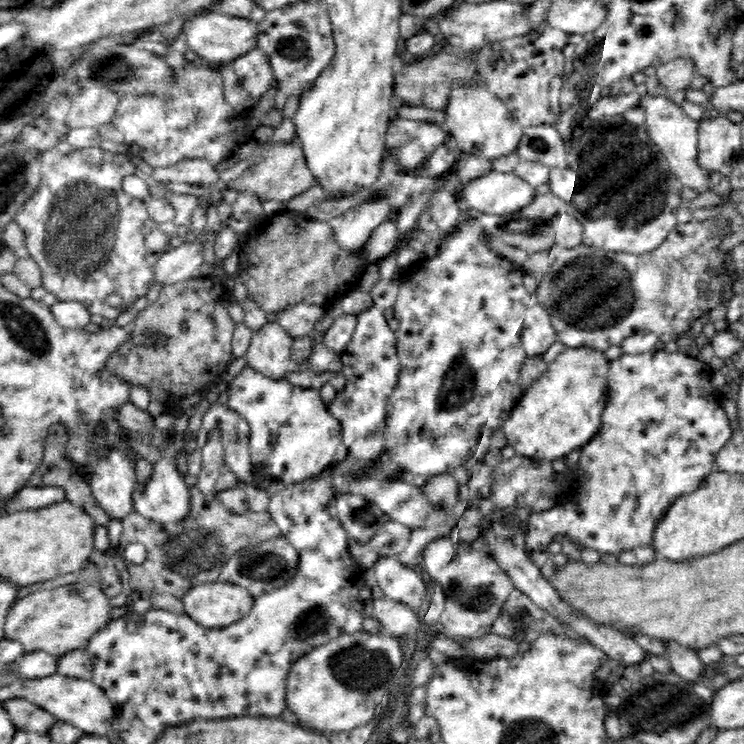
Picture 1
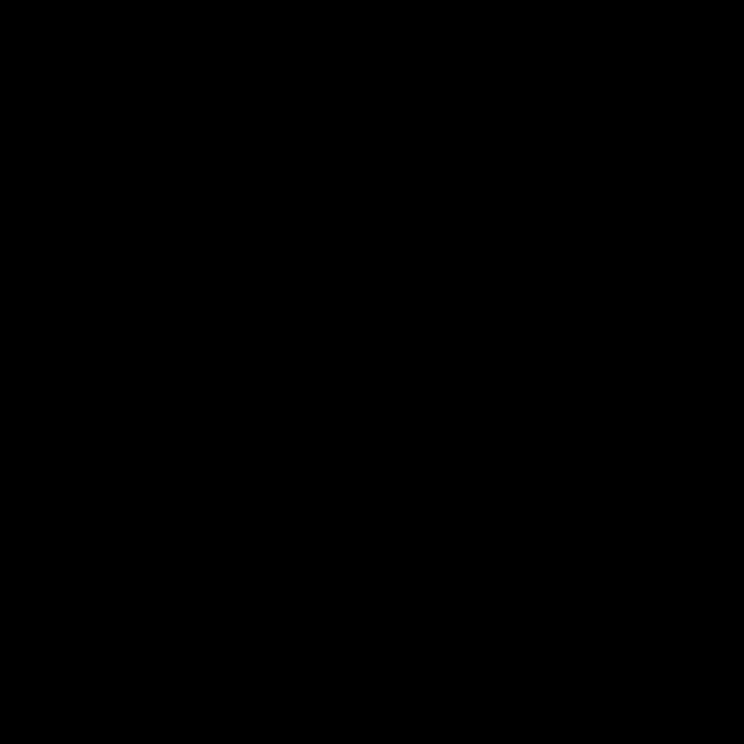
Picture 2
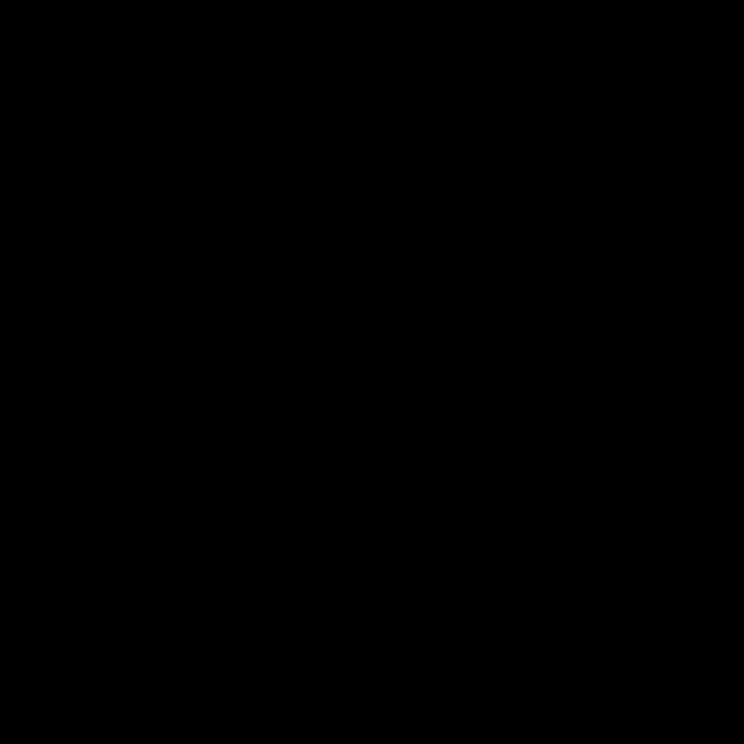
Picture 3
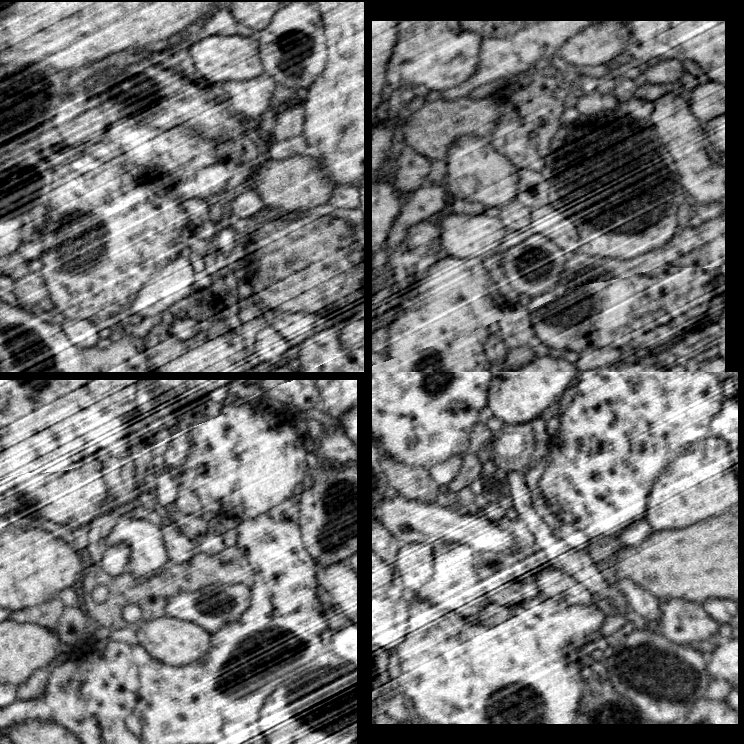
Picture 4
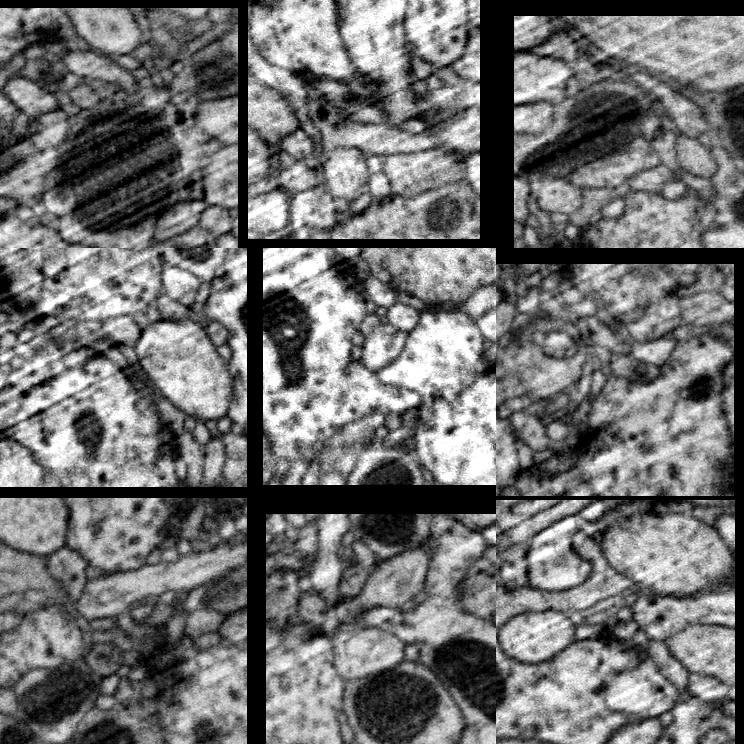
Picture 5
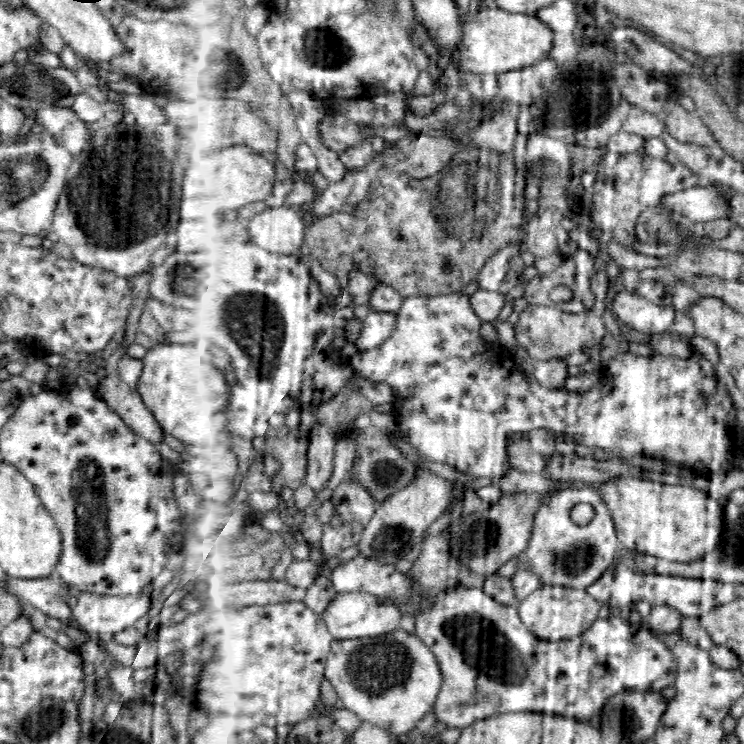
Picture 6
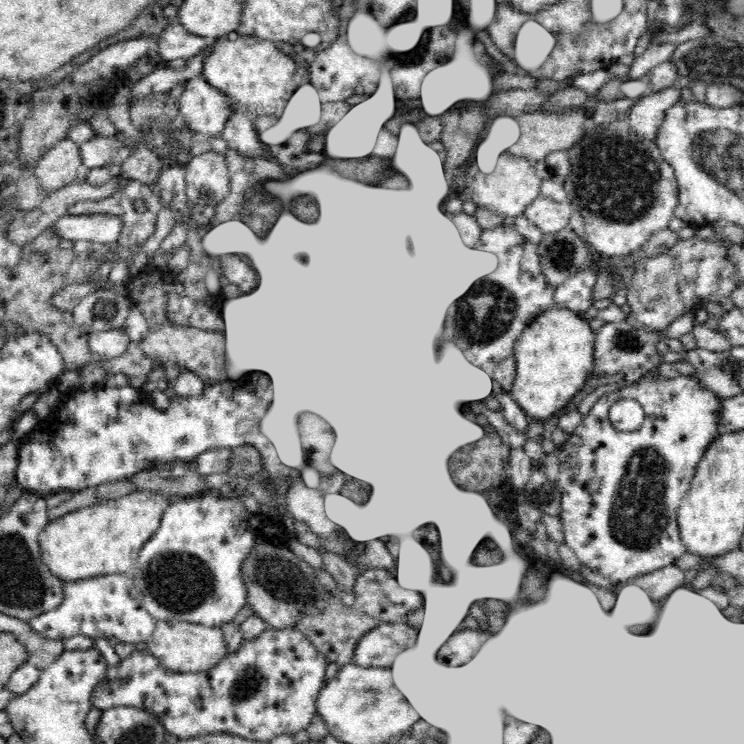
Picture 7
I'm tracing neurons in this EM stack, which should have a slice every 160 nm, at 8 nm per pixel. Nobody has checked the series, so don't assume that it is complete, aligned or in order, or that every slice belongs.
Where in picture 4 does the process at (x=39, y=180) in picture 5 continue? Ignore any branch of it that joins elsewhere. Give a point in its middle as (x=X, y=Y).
(x=672, y=123)

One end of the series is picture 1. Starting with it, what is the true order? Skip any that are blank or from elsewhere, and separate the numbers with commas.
1, 4, 5, 6, 7

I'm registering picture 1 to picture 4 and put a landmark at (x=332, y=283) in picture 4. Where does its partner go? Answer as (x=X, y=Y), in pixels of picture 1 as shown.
(x=333, y=267)

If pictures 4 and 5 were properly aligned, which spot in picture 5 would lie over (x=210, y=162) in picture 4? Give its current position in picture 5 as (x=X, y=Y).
(x=556, y=180)

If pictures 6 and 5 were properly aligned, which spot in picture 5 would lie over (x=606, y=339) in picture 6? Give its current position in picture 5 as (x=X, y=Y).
(x=589, y=378)

